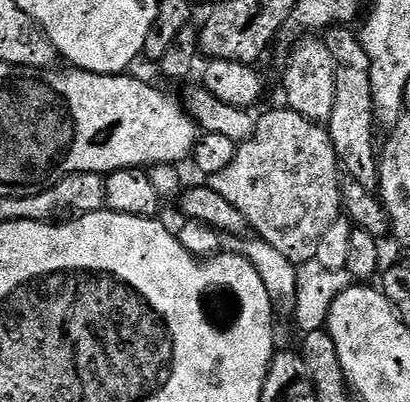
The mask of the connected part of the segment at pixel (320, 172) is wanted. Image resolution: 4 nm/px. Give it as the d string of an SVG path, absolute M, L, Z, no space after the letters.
M281 109L268 111L256 120L256 133L245 143L239 144L234 161L222 169L222 173L207 176L206 185L226 197L242 217L246 217L249 228L274 249L278 249L295 265L311 264L318 253L318 241L334 221L341 218L340 180L342 168L336 156L334 141L330 141L327 126L302 117L298 113Z

